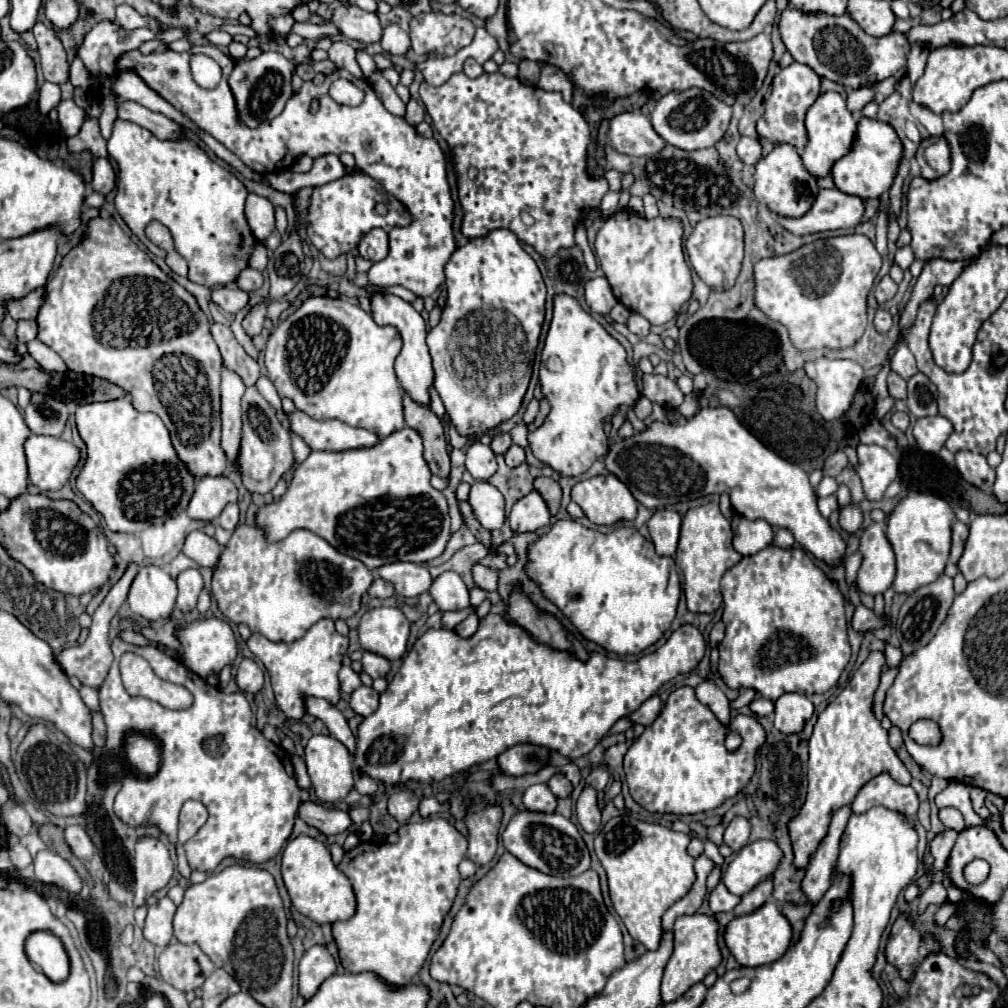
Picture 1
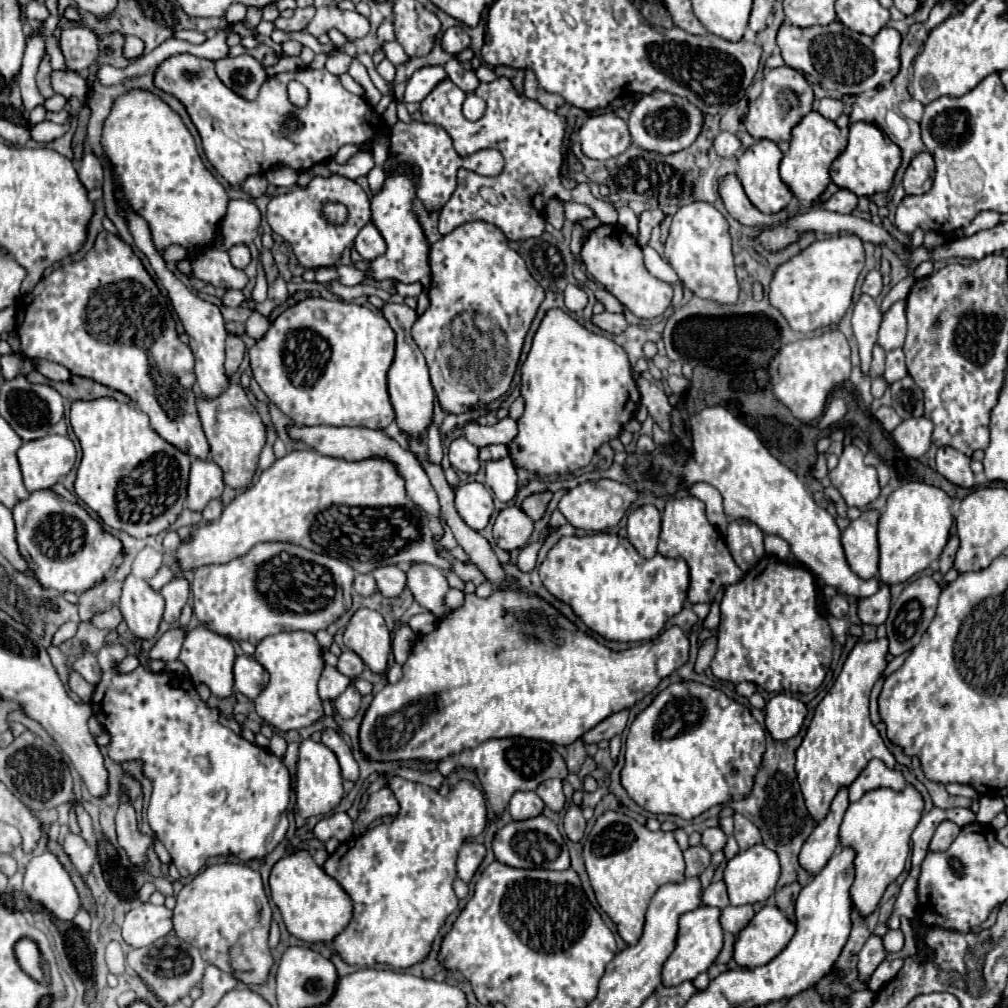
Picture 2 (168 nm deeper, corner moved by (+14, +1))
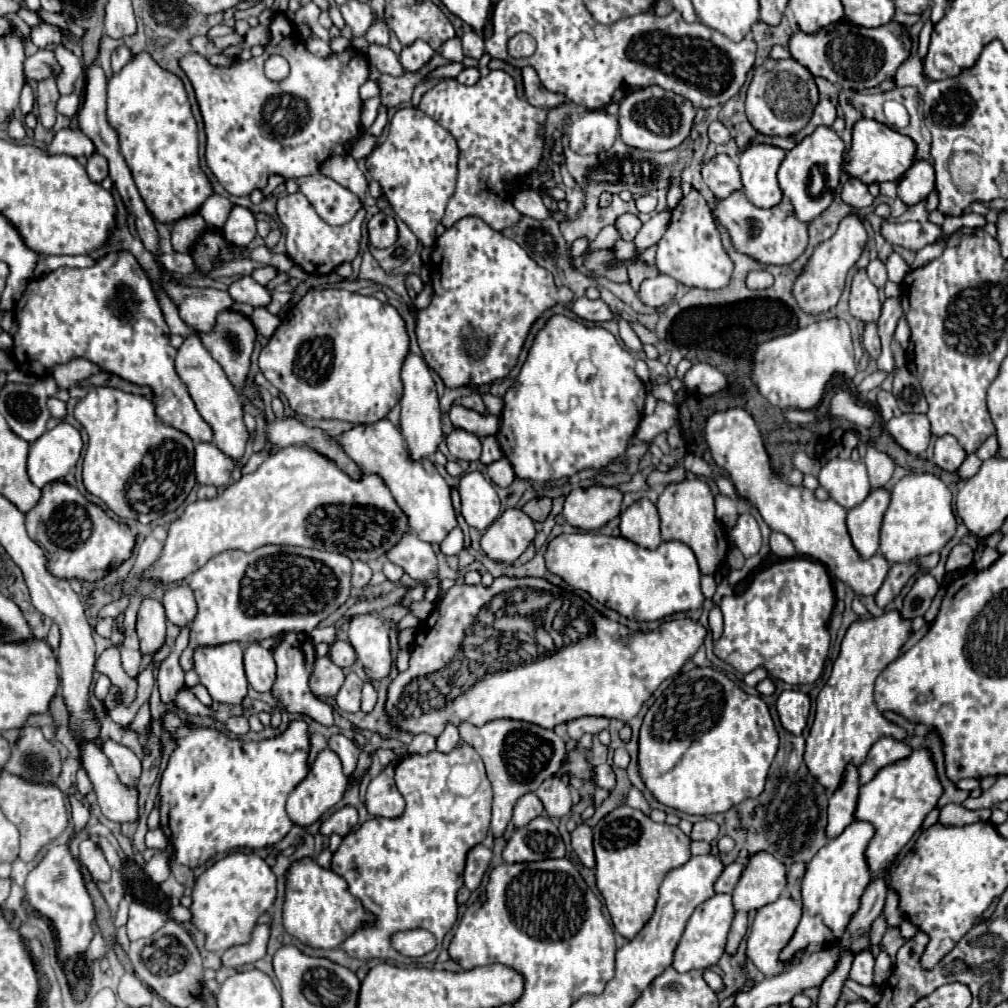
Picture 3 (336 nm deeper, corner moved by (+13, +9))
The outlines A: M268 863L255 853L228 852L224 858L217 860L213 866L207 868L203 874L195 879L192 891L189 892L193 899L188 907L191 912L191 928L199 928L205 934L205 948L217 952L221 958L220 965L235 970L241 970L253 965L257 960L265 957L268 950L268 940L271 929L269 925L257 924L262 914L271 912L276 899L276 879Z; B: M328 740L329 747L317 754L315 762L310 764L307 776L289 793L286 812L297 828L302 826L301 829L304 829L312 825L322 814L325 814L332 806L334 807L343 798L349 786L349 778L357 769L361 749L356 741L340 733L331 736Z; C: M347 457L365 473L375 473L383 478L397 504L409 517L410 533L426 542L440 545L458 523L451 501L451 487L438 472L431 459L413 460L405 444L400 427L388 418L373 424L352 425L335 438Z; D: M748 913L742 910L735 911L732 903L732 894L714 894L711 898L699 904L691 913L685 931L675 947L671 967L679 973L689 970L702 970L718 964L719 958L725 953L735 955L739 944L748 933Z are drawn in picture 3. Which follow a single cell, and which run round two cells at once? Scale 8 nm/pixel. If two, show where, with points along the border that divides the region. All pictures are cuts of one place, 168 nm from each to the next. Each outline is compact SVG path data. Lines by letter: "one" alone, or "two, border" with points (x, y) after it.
A: two, border (257, 924), (252, 929), (250, 940), (247, 943), (229, 946), (218, 954)
B: two, border (328, 748), (338, 757), (342, 772), (348, 778)
C: one
D: two, border (735, 911), (726, 937), (726, 950)

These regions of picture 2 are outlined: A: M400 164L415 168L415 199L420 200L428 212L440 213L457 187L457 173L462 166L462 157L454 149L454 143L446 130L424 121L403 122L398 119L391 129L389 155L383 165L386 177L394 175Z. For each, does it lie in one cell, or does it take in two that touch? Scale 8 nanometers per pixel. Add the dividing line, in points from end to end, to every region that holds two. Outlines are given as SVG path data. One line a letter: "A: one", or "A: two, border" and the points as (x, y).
A: one

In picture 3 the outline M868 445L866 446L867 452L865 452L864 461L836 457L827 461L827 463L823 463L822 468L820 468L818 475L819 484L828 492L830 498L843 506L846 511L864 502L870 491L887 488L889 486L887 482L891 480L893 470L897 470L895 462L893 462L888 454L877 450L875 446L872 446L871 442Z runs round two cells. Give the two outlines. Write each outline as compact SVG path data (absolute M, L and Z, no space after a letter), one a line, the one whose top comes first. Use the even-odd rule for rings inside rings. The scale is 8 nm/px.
M869 442L866 446L865 464L867 465L867 472L870 480L870 488L877 490L879 488L887 488L887 482L893 476L893 470L896 471L897 467L895 462L881 450L877 450L872 443Z
M832 458L823 463L818 480L830 498L846 511L864 502L872 491L867 465L860 459Z

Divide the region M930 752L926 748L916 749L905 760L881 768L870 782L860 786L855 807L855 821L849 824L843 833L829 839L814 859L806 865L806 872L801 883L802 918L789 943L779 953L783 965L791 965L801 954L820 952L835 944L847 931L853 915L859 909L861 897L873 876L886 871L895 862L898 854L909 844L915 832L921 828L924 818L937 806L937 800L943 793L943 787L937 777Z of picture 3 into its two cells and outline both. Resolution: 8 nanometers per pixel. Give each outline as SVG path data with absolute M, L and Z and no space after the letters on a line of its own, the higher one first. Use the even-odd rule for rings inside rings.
M916 749L905 760L881 768L870 782L860 786L855 807L855 821L871 824L875 835L865 850L866 862L872 876L886 871L898 854L921 828L924 818L937 806L943 787L937 777L930 752Z
M853 821L843 833L829 839L827 845L806 865L801 883L802 918L793 937L779 953L779 961L783 965L791 965L801 954L825 950L843 937L853 915L859 909L861 897L873 879L865 856L865 850L873 835L875 830L871 824Z

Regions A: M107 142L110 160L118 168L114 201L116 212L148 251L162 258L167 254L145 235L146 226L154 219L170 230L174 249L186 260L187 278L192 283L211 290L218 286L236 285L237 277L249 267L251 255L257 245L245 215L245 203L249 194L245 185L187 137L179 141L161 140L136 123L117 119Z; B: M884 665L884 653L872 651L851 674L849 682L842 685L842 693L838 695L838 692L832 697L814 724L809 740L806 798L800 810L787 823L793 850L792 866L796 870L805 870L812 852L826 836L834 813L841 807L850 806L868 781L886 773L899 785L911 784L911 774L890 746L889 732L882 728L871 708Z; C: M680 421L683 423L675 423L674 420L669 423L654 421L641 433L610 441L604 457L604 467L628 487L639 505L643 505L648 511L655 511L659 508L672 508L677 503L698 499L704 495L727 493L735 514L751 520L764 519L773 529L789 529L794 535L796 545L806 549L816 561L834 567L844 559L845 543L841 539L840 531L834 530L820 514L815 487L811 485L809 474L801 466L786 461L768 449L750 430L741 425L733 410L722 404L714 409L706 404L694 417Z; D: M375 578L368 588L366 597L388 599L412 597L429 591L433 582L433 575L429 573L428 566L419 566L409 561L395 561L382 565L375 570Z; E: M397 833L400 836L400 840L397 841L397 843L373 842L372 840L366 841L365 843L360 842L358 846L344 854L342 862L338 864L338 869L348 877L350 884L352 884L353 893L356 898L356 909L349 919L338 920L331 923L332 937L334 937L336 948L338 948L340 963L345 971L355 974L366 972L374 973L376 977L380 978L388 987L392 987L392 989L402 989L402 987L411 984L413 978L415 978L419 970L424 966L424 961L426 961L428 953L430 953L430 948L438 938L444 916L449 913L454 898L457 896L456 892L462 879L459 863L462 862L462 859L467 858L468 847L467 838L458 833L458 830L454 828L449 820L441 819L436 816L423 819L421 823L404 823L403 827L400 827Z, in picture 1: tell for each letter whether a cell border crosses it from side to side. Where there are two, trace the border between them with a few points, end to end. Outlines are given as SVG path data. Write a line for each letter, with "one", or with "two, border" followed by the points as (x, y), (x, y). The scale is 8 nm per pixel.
A: one
B: one
C: one
D: two, border (376, 575), (381, 576), (392, 586), (395, 596)
E: one

